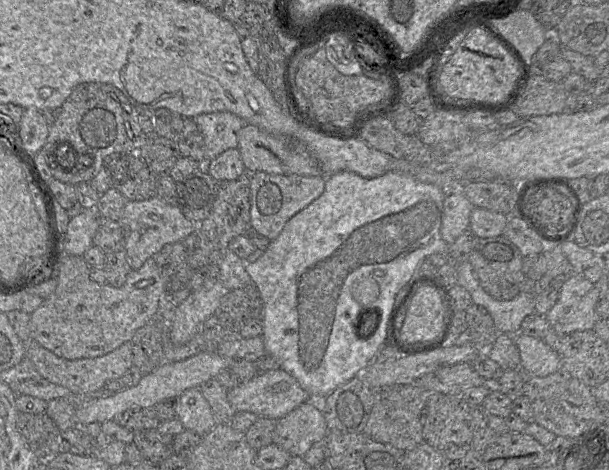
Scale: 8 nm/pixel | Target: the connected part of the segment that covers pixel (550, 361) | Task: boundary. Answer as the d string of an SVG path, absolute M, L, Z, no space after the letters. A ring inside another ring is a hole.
M519 332L514 336L520 353L520 371L526 376L546 377L561 368L559 354L542 340Z

